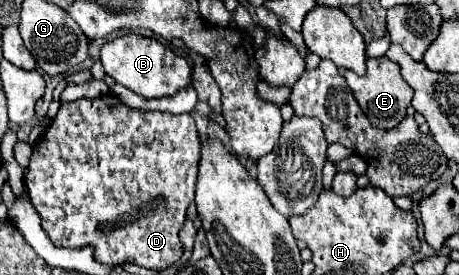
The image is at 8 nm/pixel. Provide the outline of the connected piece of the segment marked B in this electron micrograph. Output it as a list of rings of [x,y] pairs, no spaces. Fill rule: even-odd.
[[[124,35],[110,43],[106,43],[100,51],[100,61],[106,73],[120,85],[128,87],[130,91],[146,97],[146,99],[160,99],[172,97],[182,87],[192,85],[192,67],[186,57],[176,55],[172,49],[164,47],[156,39],[144,35]]]

